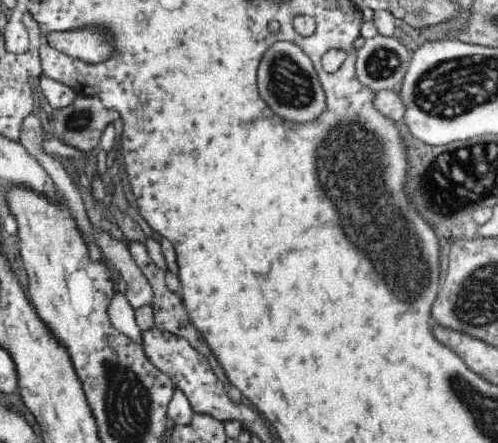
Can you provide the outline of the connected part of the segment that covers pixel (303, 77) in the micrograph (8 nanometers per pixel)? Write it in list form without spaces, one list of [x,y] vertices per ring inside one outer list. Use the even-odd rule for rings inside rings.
[[[277,41],[265,53],[257,71],[257,81],[263,101],[267,101],[267,105],[287,121],[315,121],[327,108],[327,97],[313,62],[298,45],[290,41]]]

